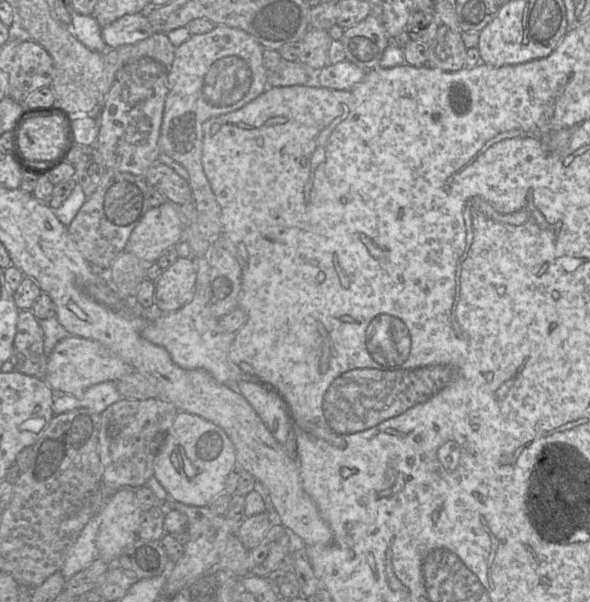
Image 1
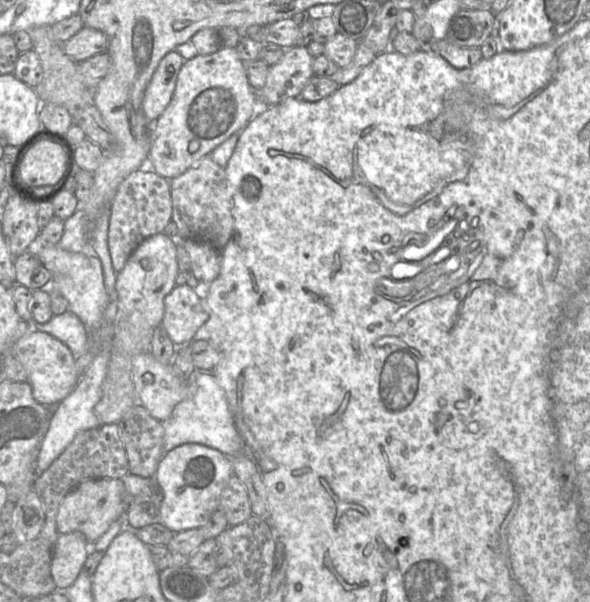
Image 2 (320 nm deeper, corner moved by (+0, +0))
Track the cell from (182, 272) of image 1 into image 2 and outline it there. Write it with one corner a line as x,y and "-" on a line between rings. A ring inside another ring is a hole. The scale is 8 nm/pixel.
187,284
175,286
164,299
161,325
177,347
188,346
207,319
204,301

